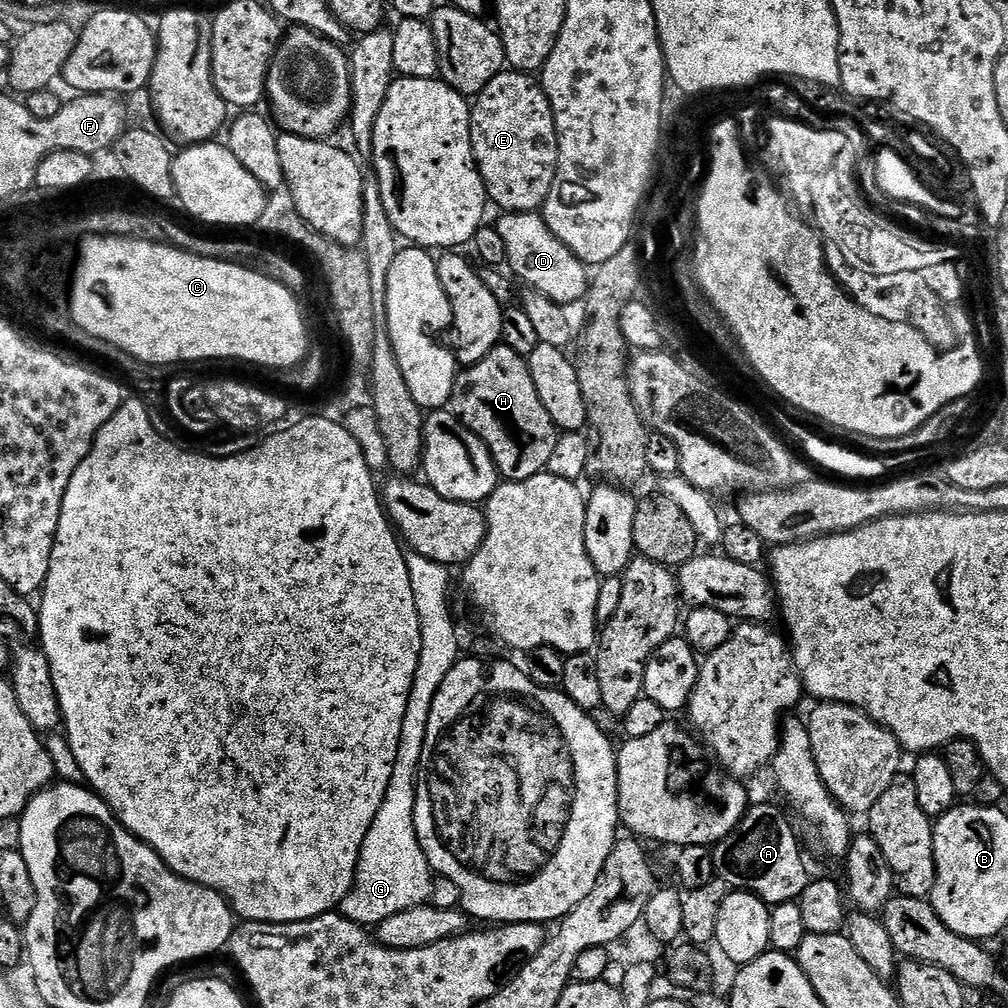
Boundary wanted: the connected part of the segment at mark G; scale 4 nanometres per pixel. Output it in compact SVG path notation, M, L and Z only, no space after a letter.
M411 550L405 551L404 557L406 571L410 573L410 587L414 589L418 626L422 630L422 654L418 654L418 670L414 670L414 686L410 686L410 702L406 702L406 718L402 718L402 738L398 742L398 758L394 762L394 774L390 774L390 786L386 786L386 798L382 798L382 806L378 806L378 814L374 814L374 822L370 822L366 842L362 842L356 867L356 881L338 909L340 915L350 922L365 926L381 924L386 922L386 918L394 918L394 914L402 914L402 910L410 910L414 906L431 901L434 873L418 842L414 826L416 783L422 762L422 746L426 746L426 722L430 722L430 706L434 706L434 694L438 694L442 682L446 682L446 674L450 674L450 670L454 670L456 663L462 659L460 632L456 629L455 618L452 617L453 569L442 562L434 562L434 558L425 558L424 555Z

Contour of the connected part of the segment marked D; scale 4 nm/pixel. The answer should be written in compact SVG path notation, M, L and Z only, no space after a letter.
M509 212L501 215L495 228L506 246L507 267L516 271L517 281L525 280L533 292L540 292L556 304L571 306L588 294L590 272L583 262L546 226L543 215L535 212Z

